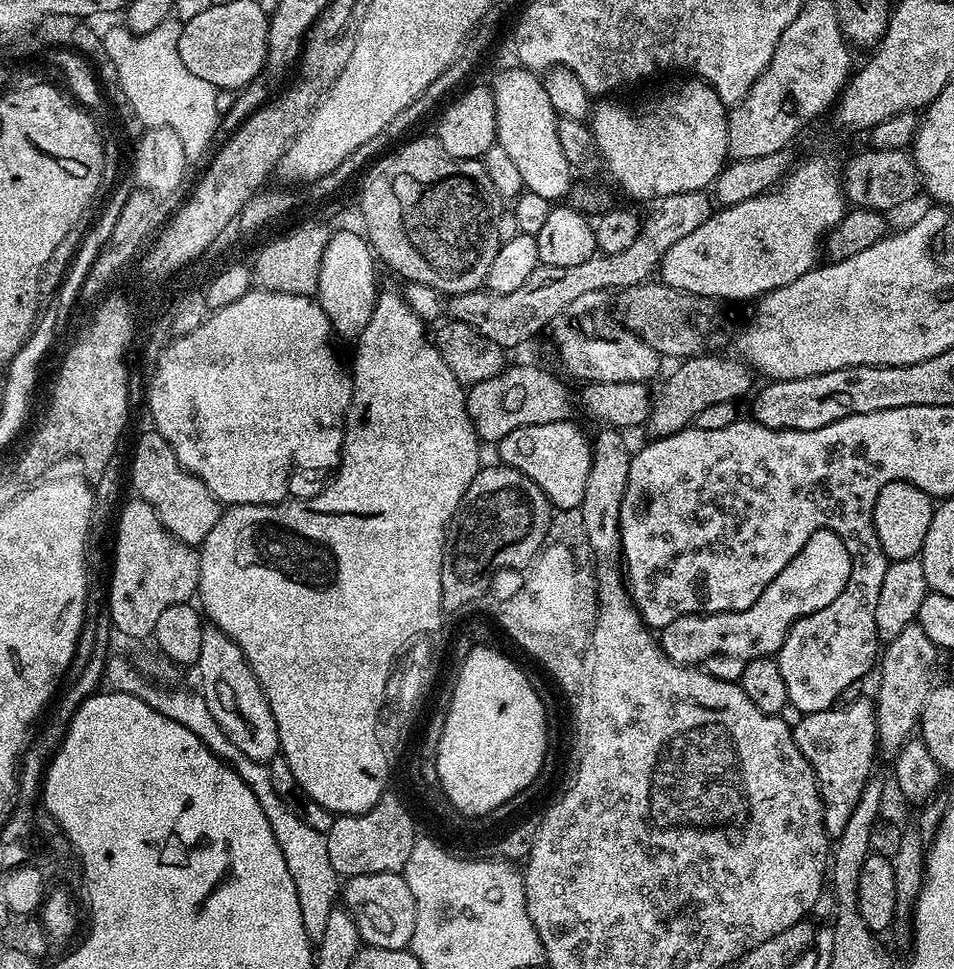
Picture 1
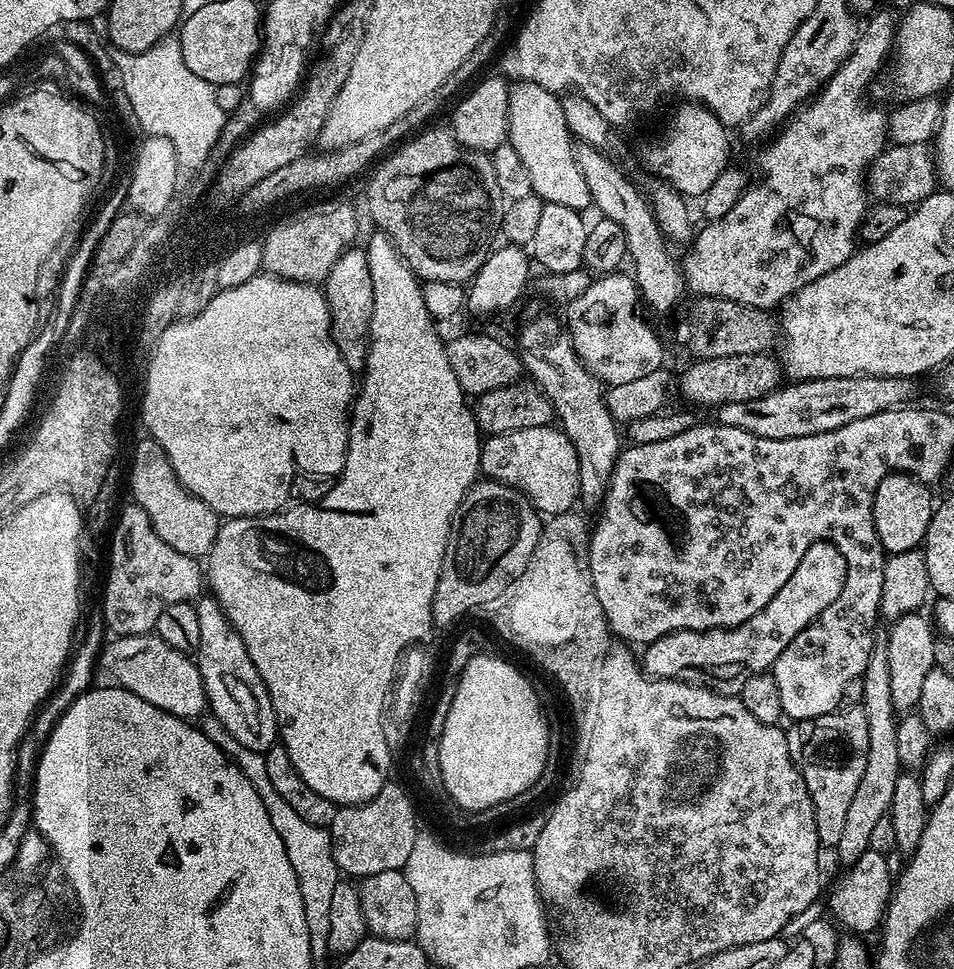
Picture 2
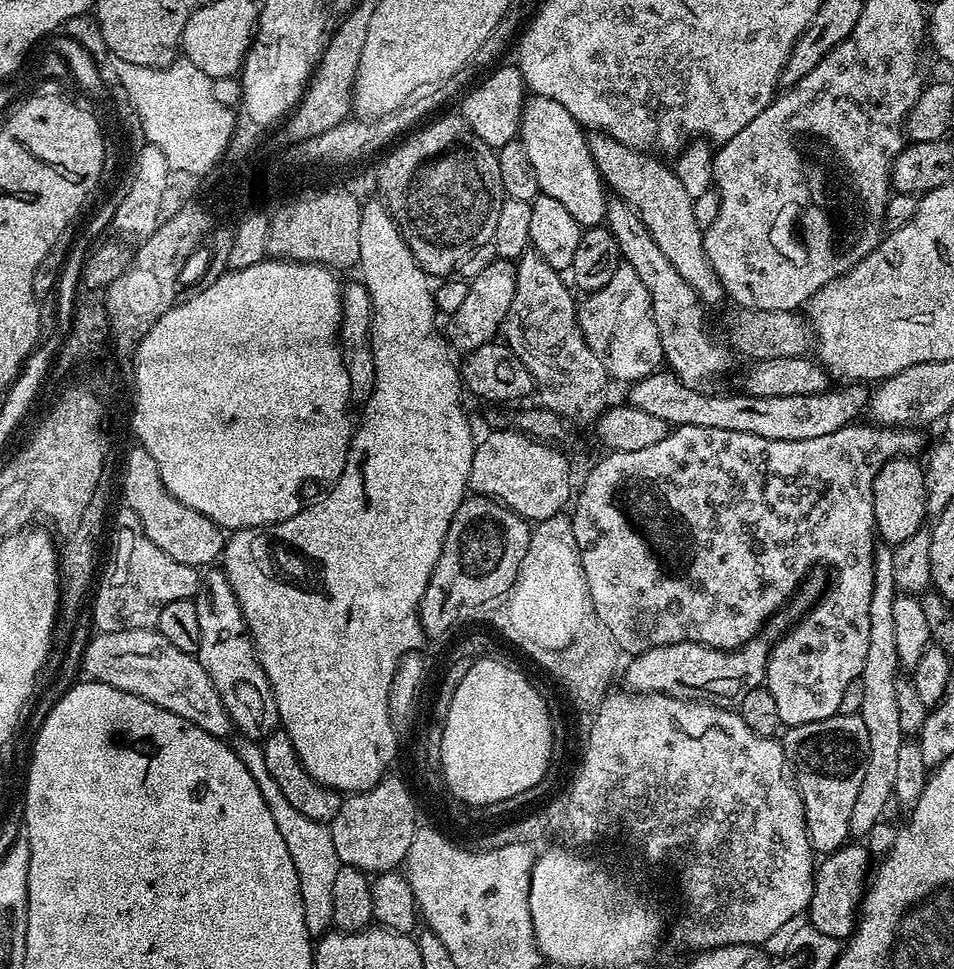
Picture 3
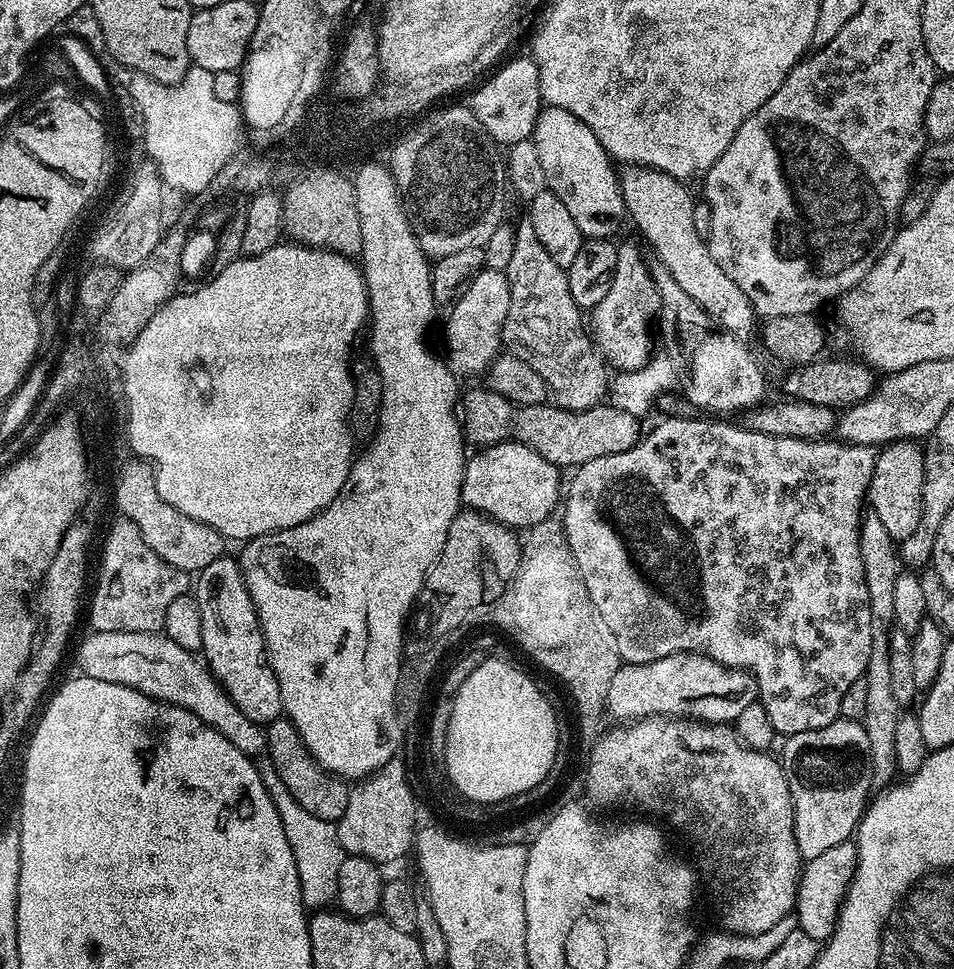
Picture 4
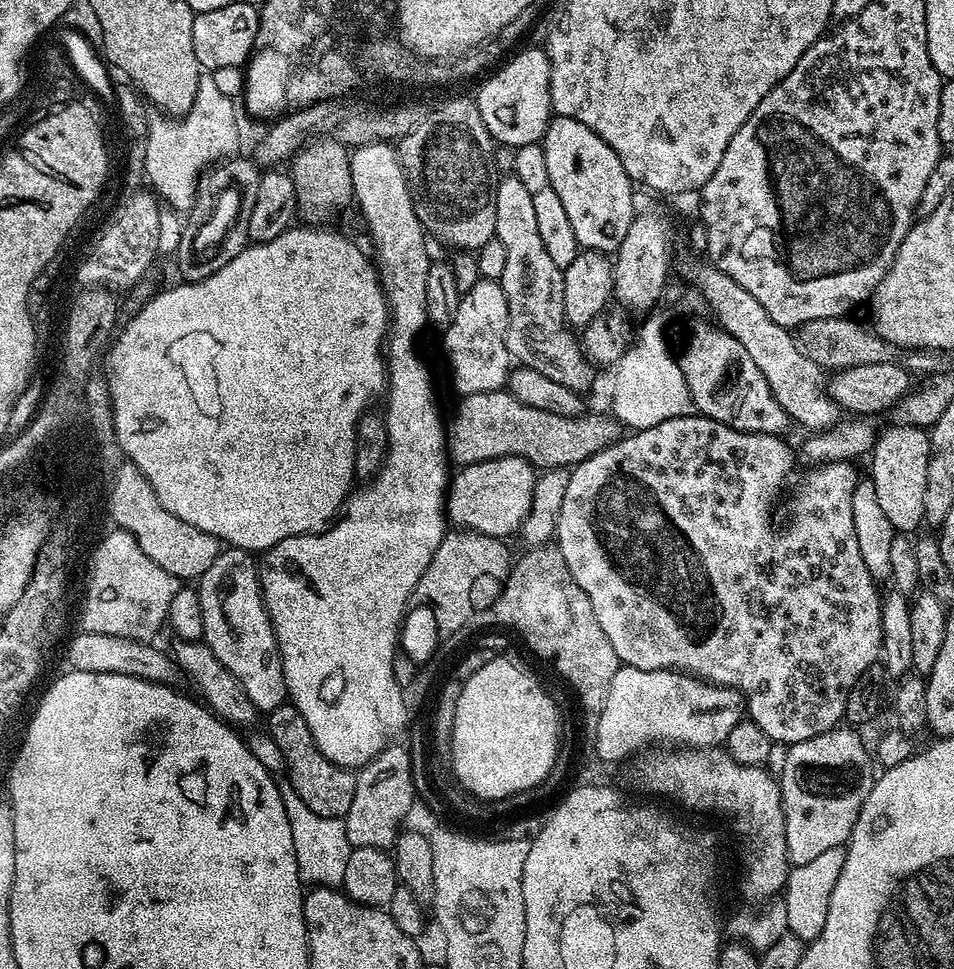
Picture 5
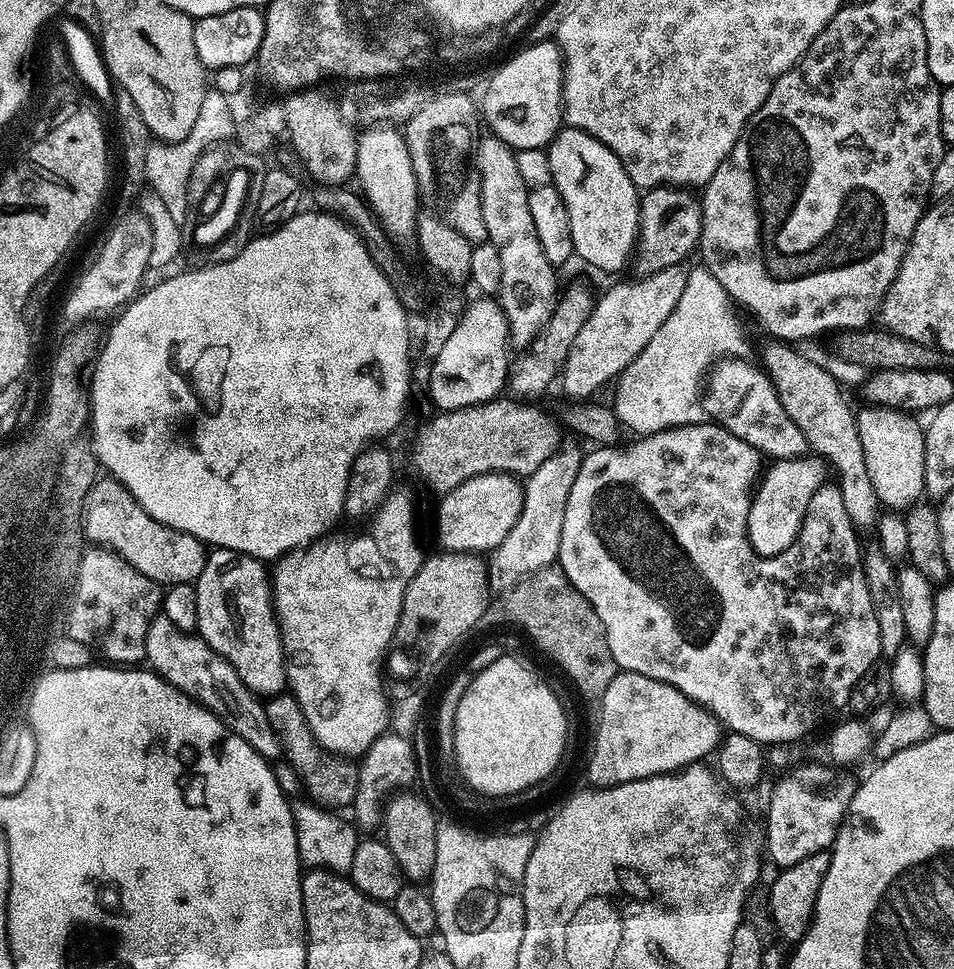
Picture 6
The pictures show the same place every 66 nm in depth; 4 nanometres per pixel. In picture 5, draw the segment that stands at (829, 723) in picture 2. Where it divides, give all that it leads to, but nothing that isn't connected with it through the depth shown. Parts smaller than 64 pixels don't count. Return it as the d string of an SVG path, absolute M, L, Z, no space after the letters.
M837 726L828 732L818 734L814 738L806 738L806 742L798 742L797 744L787 745L784 756L784 769L778 772L778 783L780 785L780 793L782 794L782 810L784 811L784 830L786 832L786 846L788 847L788 863L795 866L805 864L814 858L819 858L825 850L834 850L835 848L844 848L848 843L850 834L854 830L854 822L858 822L858 814L862 810L862 806L866 802L866 798L870 794L874 783L874 760L870 755L870 748L864 745L864 740L859 736L860 732L852 726Z

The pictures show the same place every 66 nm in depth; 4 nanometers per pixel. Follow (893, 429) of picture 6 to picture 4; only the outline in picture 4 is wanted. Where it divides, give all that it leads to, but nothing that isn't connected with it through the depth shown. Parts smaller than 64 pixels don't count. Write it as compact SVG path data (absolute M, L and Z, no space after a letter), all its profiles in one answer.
M896 439L877 451L866 504L878 514L890 538L897 542L910 538L910 534L918 530L918 521L922 518L923 485L924 449L915 439Z

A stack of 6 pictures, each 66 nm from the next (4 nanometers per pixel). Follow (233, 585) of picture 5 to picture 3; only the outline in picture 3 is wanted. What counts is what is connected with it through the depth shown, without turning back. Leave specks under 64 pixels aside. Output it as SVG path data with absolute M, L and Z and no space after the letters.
M222 570L205 571L200 577L200 588L194 599L200 635L194 655L218 690L221 705L228 711L235 731L249 740L263 742L271 732L277 731L280 715L272 687L258 662L256 648L252 645L244 615L226 574Z

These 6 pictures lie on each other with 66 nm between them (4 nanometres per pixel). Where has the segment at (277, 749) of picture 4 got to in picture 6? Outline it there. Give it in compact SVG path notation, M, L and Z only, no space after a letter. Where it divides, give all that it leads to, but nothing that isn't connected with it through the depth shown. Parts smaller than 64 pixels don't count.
M281 694L267 697L264 709L266 718L270 718L270 726L274 726L278 733L283 759L287 760L290 766L294 766L297 781L308 791L307 799L313 804L319 804L321 808L347 809L358 790L359 767L351 759L328 752L318 743L295 696Z

